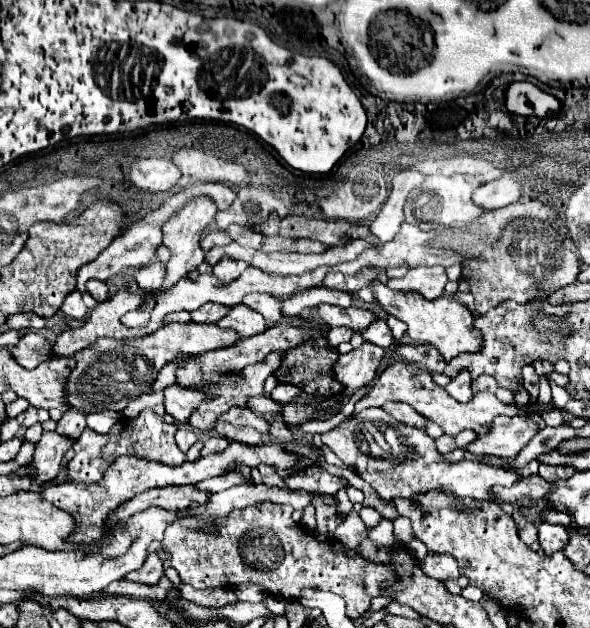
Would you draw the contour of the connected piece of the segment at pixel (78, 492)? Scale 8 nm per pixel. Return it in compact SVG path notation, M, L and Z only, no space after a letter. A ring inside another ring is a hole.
M231 442L223 452L219 454L209 454L205 458L199 458L195 462L183 462L181 466L163 466L163 464L151 464L145 460L135 460L129 456L121 456L117 458L103 474L103 478L95 484L81 484L81 482L65 482L65 484L53 484L47 486L41 496L51 502L55 508L63 508L67 510L73 520L75 520L75 530L73 534L67 538L69 542L75 544L93 544L95 540L99 540L99 536L103 536L105 530L105 520L107 516L115 510L115 506L119 506L119 502L129 500L129 496L135 496L143 490L149 488L163 488L169 484L197 484L209 476L217 476L229 470L231 462L237 464L247 464L247 466L257 466L261 462L271 464L271 466L279 466L279 468L293 468L297 464L297 456L283 450L277 444L261 444L261 446L247 446L241 442Z

